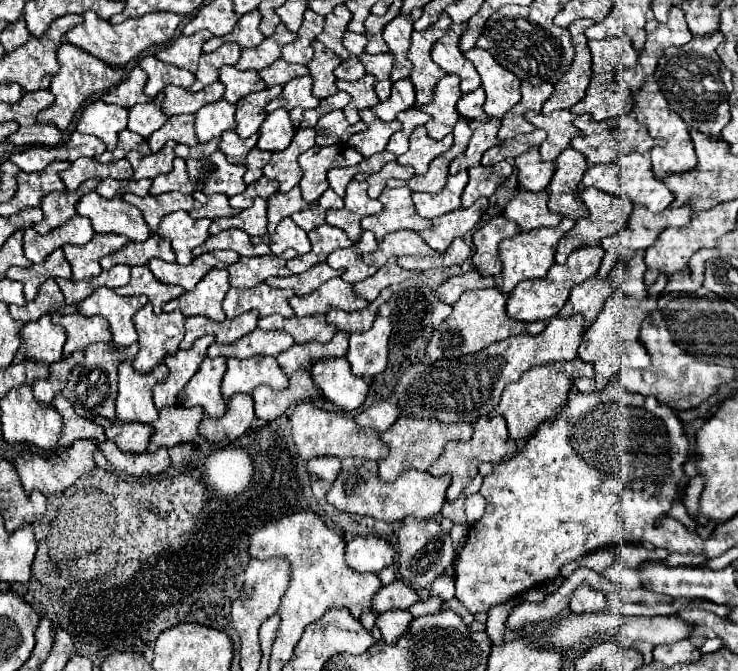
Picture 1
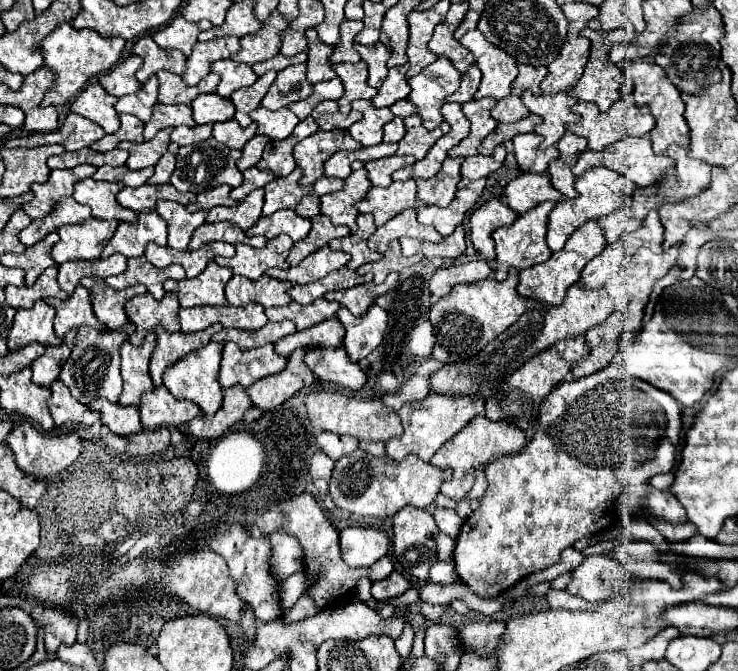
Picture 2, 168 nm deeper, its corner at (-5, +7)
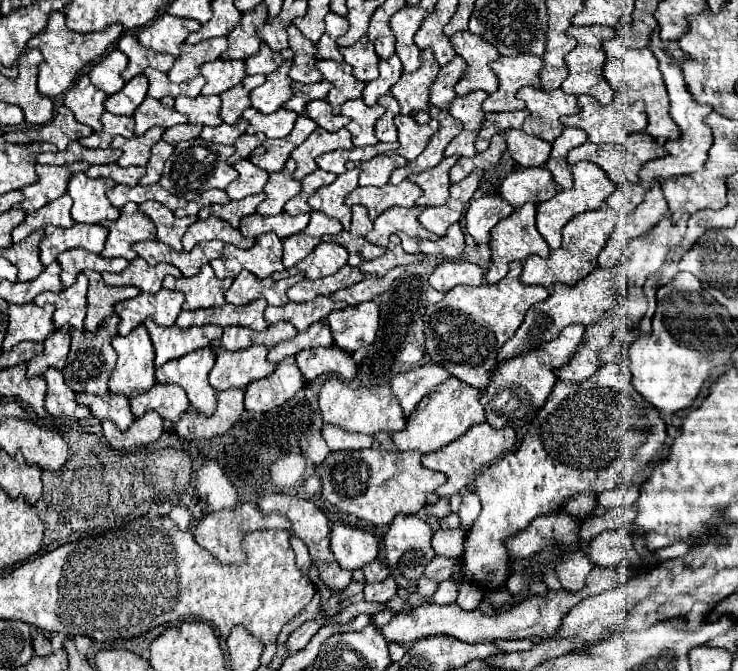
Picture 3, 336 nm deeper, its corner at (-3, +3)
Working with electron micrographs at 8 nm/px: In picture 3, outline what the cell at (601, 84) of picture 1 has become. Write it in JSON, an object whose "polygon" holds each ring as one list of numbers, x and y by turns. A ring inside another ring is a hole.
{"polygon":[[571,26,567,30,569,36,573,36,577,40,577,48,571,50,571,54,565,56,565,62,567,62,567,68,569,68,569,76,567,80,561,84,561,90,565,94,575,94,575,96,581,96,581,94,587,94,587,96,593,96,597,102,601,102,601,106,607,106,611,100,613,100,613,88,607,84,607,80,603,80,603,66,605,66,605,52,601,48,601,44,609,38,613,38,617,32,609,26]]}

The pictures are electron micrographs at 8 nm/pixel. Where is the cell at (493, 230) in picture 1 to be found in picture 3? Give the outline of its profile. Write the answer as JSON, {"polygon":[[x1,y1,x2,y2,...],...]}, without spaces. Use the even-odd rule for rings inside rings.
{"polygon":[[491,194,491,196,481,196,477,200,473,200,467,208,465,214,465,226,467,232,473,236,473,240,477,244,487,244,489,242,489,232,493,226,497,226,503,218,513,214,513,206,509,206,509,202,505,202,499,194]]}

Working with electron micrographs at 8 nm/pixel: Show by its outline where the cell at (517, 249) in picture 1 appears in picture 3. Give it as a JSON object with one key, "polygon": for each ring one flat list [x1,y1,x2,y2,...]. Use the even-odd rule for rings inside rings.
{"polygon":[[525,204,521,206,519,210,515,210,509,218,501,220,493,230,491,230,491,242,489,242,489,248,493,252,493,258,491,258,491,266,485,274,487,282,489,284,495,284,499,282,503,276,505,276,505,264,511,264,511,262,525,262,529,256,537,254,541,258,549,256,549,246,545,244,543,236,537,232,537,226,535,226,535,214,537,214,537,206,535,204]]}

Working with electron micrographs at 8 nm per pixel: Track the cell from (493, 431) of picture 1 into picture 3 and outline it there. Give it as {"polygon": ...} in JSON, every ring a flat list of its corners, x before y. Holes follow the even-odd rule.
{"polygon":[[483,422,483,424,471,426,461,438,457,438,457,442,451,442,449,446,445,446,445,450,437,450,437,454,423,456,421,464,425,468,439,470,447,476,447,482,443,486,439,486,435,492,439,496,451,496,451,494,459,494,485,466,489,466,491,462,505,456,513,444,515,444,515,430,513,428,507,426,507,428,497,430,497,428,491,428,487,422]]}

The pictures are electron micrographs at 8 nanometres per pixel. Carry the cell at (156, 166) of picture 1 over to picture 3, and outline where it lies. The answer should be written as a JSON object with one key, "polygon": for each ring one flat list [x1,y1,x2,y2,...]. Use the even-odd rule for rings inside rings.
{"polygon":[[151,128,147,130,143,136,133,136,129,140,125,138,115,138,111,146,123,150,123,156,119,158,119,166,127,168,127,166,145,166,151,158,151,148,161,140,161,134,165,130,163,128]]}

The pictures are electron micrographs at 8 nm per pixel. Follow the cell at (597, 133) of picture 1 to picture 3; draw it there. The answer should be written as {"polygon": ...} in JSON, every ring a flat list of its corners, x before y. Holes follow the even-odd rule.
{"polygon":[[615,94,613,102,609,106,601,106,591,96,579,96,579,112,575,116,561,118,561,124,585,130,589,136,589,142,593,142,593,144,623,144,625,136,629,136,633,132,645,132,647,114,645,114,643,102,631,104,627,94]]}

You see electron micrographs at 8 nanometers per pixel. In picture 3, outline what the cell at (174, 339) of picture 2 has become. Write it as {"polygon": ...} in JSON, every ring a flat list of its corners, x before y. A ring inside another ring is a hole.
{"polygon":[[145,320,145,326,151,334,153,348,155,348,155,368,163,366,165,362,189,354,197,348,211,346,213,340,221,338,223,328,219,326,193,326,181,330,179,326,157,326,153,320]]}

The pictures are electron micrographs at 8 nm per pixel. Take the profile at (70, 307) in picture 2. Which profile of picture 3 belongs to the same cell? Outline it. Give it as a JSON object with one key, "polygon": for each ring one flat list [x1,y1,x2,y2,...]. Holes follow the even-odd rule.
{"polygon":[[85,274,77,276,77,282,71,288,61,290,59,294,43,294,37,296,35,302,49,302,55,306,53,312,53,322,55,328,71,326,77,330,83,330,83,320,85,320,85,294,87,294,87,278]]}

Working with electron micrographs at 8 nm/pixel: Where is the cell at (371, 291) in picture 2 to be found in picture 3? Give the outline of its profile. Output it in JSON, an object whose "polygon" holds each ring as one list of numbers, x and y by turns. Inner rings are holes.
{"polygon":[[393,268,387,276,383,278,369,278,369,280,363,280,359,284,353,284,349,288,343,288,343,290,337,290,331,294,333,300,343,300,347,302,349,306,357,306,361,302,367,302,367,300,373,300,375,296,383,294,385,290,389,290,391,282,399,276,403,268]]}

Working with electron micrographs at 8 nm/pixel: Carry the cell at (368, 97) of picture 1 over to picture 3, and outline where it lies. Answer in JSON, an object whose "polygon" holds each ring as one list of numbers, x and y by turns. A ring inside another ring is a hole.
{"polygon":[[319,60,317,62,319,72,323,74,325,80,329,80,333,84,333,90,329,92,327,102,333,108,333,114,341,114,341,104,347,100,357,100,363,94,365,84,357,82,357,78,353,76,353,68,347,62,333,62,333,60]]}

